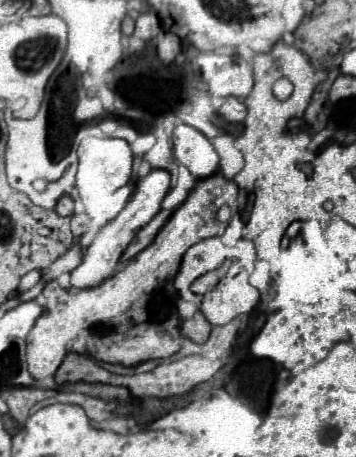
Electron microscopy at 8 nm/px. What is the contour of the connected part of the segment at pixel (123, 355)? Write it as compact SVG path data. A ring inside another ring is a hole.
M214 174L206 180L200 180L190 196L178 206L166 226L158 232L156 240L136 256L134 264L128 264L122 272L116 272L100 288L66 292L58 286L56 280L44 284L42 296L46 300L44 316L36 320L32 332L28 334L28 372L34 380L44 380L56 374L56 368L62 364L64 356L70 352L88 354L98 362L138 366L146 360L170 358L178 352L182 338L178 334L178 318L166 318L162 322L152 322L146 304L150 304L158 294L164 294L172 282L182 254L188 246L210 238L220 236L226 230L226 222L216 218L220 206L238 200L238 186L226 180L222 174ZM72 316L72 320L68 320ZM92 324L114 324L114 338L106 334L96 334L90 330ZM142 324L142 326L136 326Z

